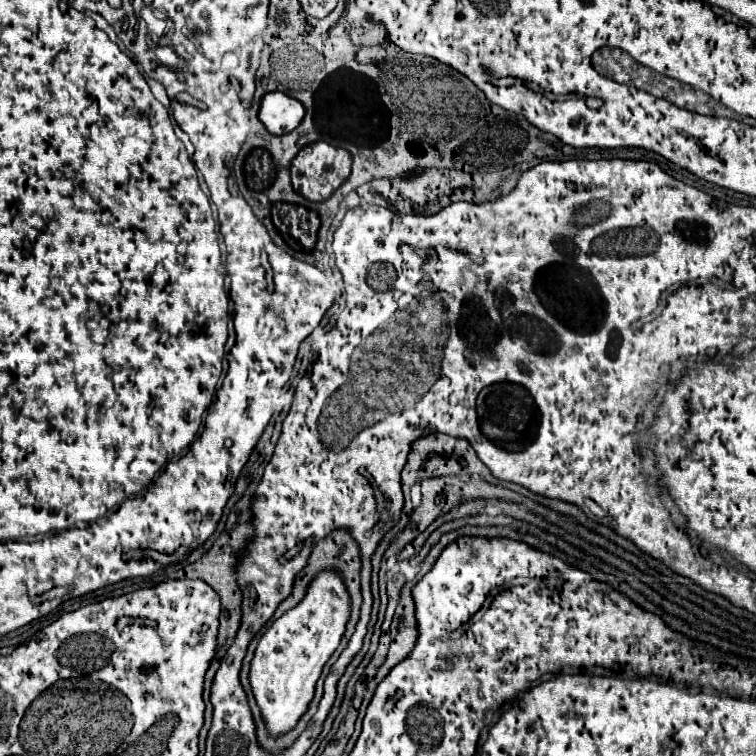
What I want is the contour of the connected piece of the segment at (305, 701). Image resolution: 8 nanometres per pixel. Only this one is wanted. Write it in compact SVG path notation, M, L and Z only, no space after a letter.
M321 569L307 585L305 597L275 619L259 639L249 667L249 685L271 737L289 733L307 711L315 695L315 683L321 677L323 665L339 647L349 615L351 597L341 573L335 569Z

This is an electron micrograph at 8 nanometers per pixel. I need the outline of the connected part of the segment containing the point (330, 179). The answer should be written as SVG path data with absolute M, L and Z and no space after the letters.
M323 141L305 145L291 163L293 189L299 191L309 201L329 199L331 193L337 187L341 187L341 183L349 177L349 173L351 173L351 155L347 151L343 151L341 147L333 147L333 145L323 143Z

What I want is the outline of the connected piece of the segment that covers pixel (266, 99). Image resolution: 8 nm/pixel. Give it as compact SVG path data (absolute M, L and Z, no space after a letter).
M279 91L263 95L259 105L259 121L271 135L285 135L293 131L301 123L303 115L305 107L297 99Z

